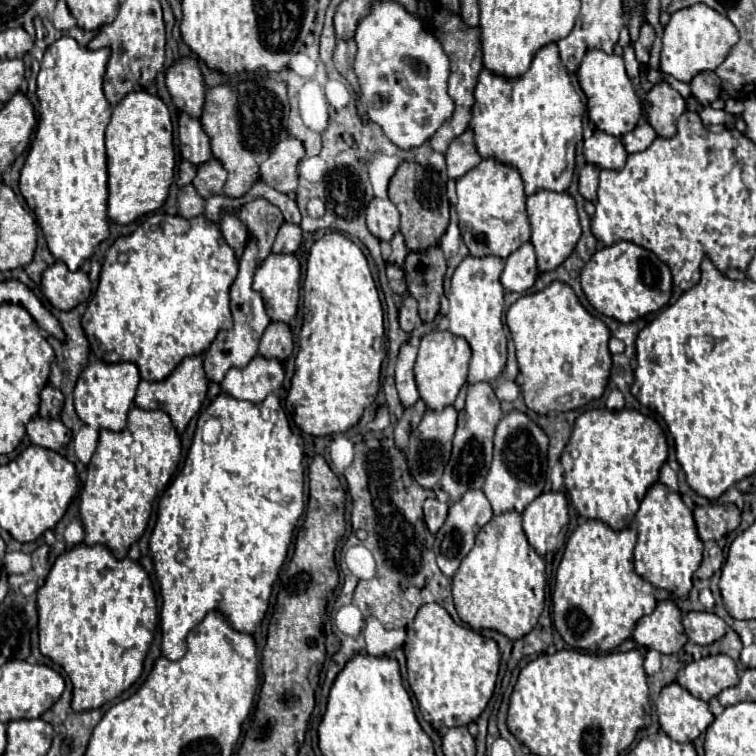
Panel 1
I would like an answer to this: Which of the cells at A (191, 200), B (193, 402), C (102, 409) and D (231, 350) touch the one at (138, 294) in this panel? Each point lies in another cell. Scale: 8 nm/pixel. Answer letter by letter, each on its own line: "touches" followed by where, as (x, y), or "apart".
A: touches (189, 217)
B: touches (173, 370)
C: touches (123, 361)
D: touches (230, 310)

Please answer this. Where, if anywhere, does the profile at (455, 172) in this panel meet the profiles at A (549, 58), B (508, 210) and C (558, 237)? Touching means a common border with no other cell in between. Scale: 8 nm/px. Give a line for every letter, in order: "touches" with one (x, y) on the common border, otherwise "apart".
A: touches (474, 142)
B: touches (469, 170)
C: apart

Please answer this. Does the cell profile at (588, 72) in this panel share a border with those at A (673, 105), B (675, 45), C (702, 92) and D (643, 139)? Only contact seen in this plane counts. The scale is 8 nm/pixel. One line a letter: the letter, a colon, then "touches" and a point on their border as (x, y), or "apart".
A: touches (642, 106)
B: apart
C: apart
D: touches (631, 130)

